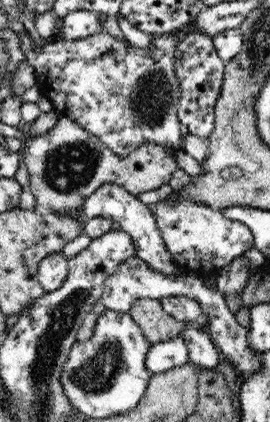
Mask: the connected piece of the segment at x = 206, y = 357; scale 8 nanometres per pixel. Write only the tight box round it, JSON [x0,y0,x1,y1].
[181,323,219,369]

